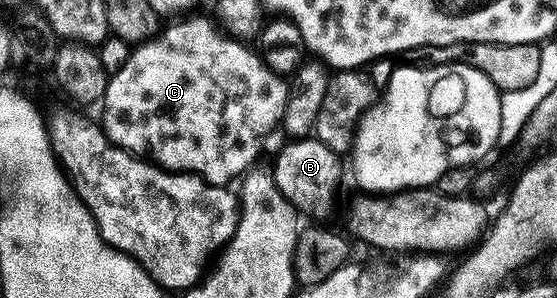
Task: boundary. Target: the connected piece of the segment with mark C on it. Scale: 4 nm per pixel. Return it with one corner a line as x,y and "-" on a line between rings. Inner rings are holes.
191,19
187,23
185,21
177,21
174,27
169,27
160,32
155,40
138,46
132,52
127,61
127,65
123,65
123,69
119,69
119,73
109,76
109,83
105,87
105,98
103,106
105,112
99,116
99,122
105,132
105,136
109,142
115,147
121,147
122,150
128,151
138,157
148,156
152,162
158,167
166,171
175,171
178,173
188,173
191,175
200,175
206,181
216,181
221,185
232,184
232,179
236,180
242,176
245,171
250,168
253,157
257,153
257,135
253,132
253,127
257,127
260,123
276,124
281,117
281,110
285,108
285,102
289,100
291,87
282,76
277,75
269,67
265,66
262,56
256,50
248,51
246,44
236,41
234,38
224,39
219,35
215,28
205,19

